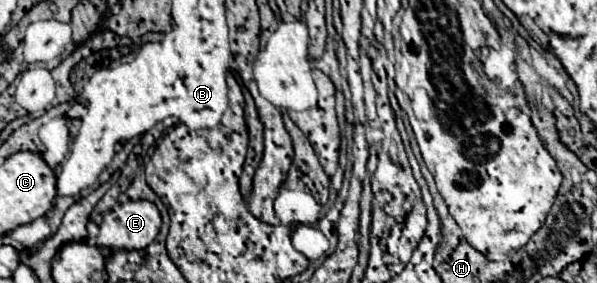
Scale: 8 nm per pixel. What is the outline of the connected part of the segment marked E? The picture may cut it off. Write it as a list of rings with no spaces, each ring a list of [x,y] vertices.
[[[129,200],[125,204],[115,204],[111,212],[103,216],[103,224],[99,226],[97,246],[101,248],[121,248],[121,250],[141,250],[147,248],[161,228],[161,214],[157,206],[149,200]]]

